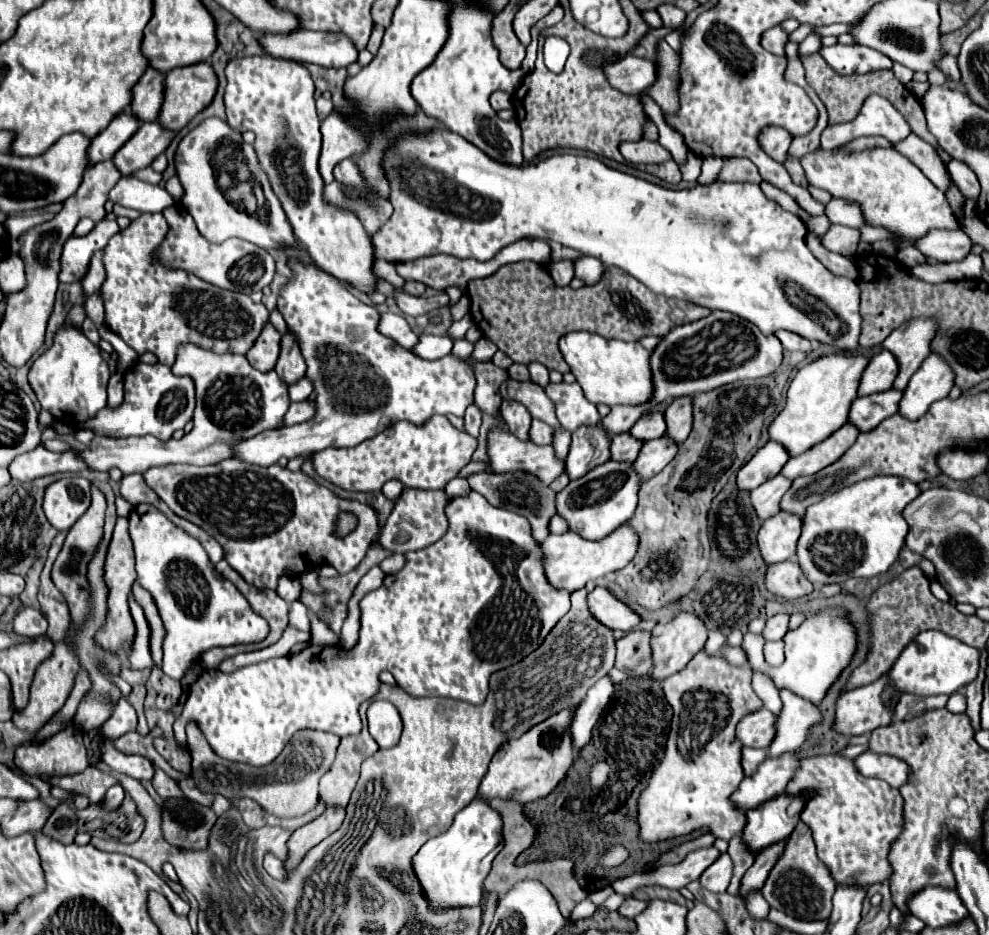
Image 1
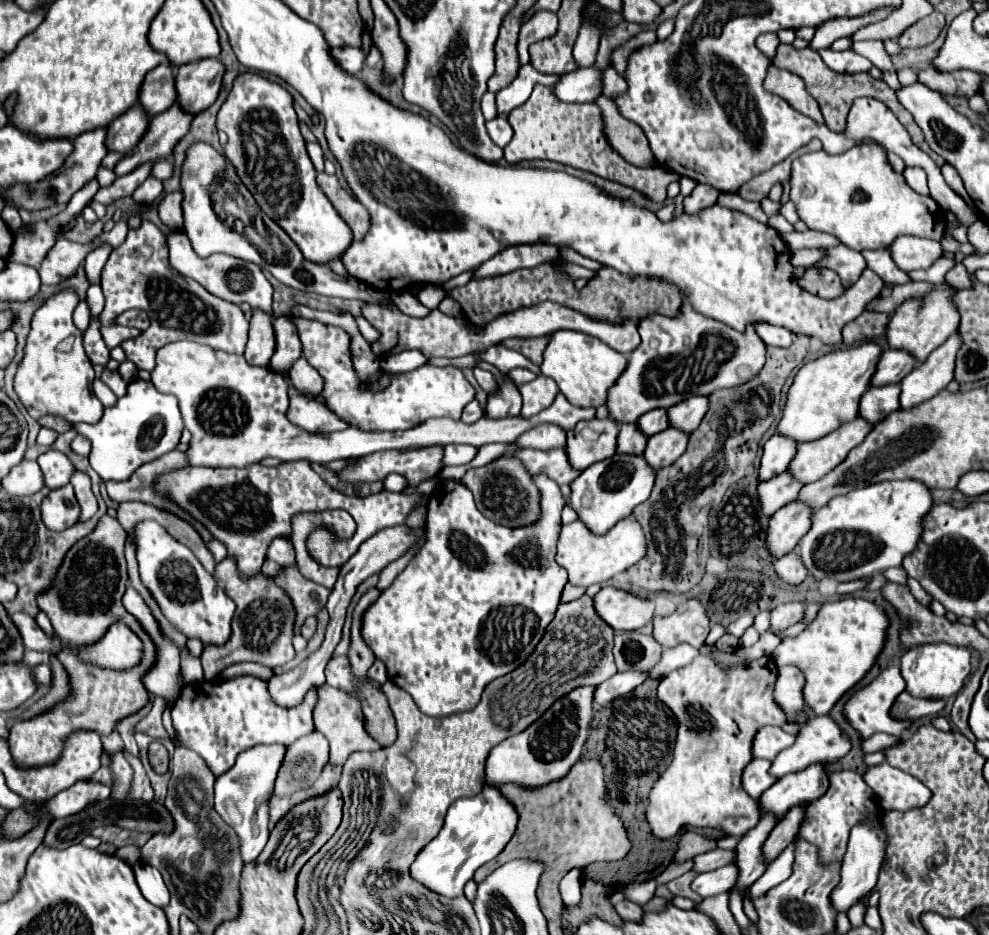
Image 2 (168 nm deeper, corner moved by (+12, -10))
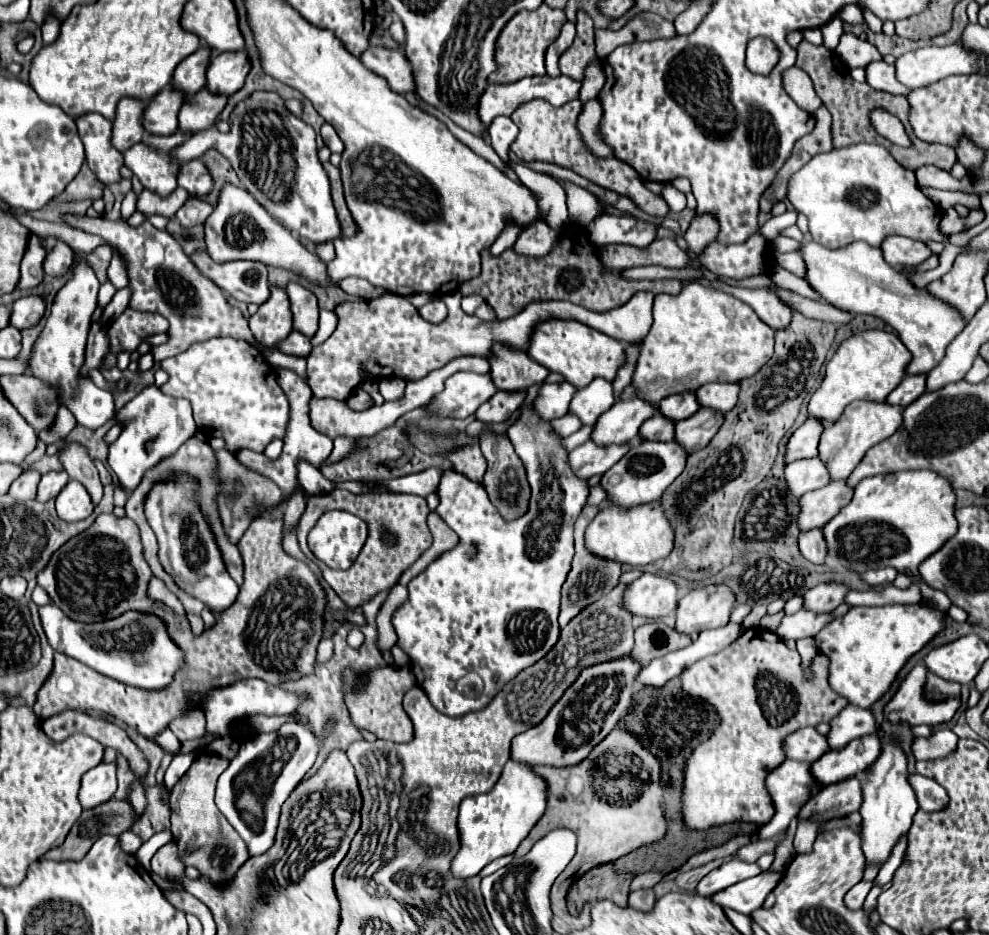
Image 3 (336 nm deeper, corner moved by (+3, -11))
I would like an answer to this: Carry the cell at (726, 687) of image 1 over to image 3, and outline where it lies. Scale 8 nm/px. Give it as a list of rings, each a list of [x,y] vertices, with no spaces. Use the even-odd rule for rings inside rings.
[[[749,628],[729,648],[703,658],[681,672],[679,678],[683,692],[693,698],[705,700],[719,716],[719,726],[713,728],[709,738],[701,742],[685,762],[681,818],[687,828],[707,830],[711,826],[729,822],[751,822],[761,826],[771,820],[773,804],[765,790],[765,776],[785,760],[785,754],[781,752],[781,740],[797,728],[817,726],[819,722],[833,720],[833,716],[837,716],[847,706],[845,700],[841,700],[841,696],[837,696],[827,684],[825,656],[817,654],[817,660],[813,662],[813,684],[805,684],[799,662],[801,660],[797,650],[789,650],[775,632],[765,628]],[[769,704],[775,704],[773,712],[767,712]]]

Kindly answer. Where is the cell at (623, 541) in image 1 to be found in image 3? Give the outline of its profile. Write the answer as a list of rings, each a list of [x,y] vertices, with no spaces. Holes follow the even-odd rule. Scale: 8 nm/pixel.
[[[659,502],[641,504],[637,508],[631,508],[629,512],[621,512],[621,508],[609,506],[599,510],[597,516],[589,522],[585,530],[585,548],[589,554],[609,562],[645,566],[669,556],[673,548],[673,532],[667,518],[663,516]]]

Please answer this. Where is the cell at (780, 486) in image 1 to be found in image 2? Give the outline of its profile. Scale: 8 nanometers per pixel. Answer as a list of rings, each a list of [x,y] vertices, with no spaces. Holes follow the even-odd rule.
[[[784,471],[764,483],[758,485],[758,493],[760,493],[760,511],[764,515],[774,515],[780,507],[792,503],[798,493],[800,487],[804,487],[804,483],[800,483],[798,479],[792,479],[790,471]]]

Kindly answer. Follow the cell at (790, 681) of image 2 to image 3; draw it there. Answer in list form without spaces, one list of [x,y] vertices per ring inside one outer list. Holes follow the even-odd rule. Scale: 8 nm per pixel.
[[[801,638],[797,640],[797,652],[801,654],[801,668],[807,674],[807,680],[811,678],[811,664],[813,658],[817,656],[817,648],[813,644],[813,638]]]

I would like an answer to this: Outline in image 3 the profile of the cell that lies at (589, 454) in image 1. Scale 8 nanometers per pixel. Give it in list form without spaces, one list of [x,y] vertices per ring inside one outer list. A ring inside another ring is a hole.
[[[637,398],[615,402],[613,408],[609,408],[605,414],[599,416],[591,432],[591,440],[597,446],[627,444],[637,436],[643,420],[653,416],[655,412],[657,410],[653,404],[645,404],[643,400]]]

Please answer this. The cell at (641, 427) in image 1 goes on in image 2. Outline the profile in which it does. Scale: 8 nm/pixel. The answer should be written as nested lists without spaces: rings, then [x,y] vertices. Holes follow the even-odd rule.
[[[660,409],[660,411],[648,411],[648,415],[642,415],[638,419],[638,427],[640,431],[644,431],[646,435],[656,435],[660,431],[664,431],[668,427],[668,413],[666,409]]]

